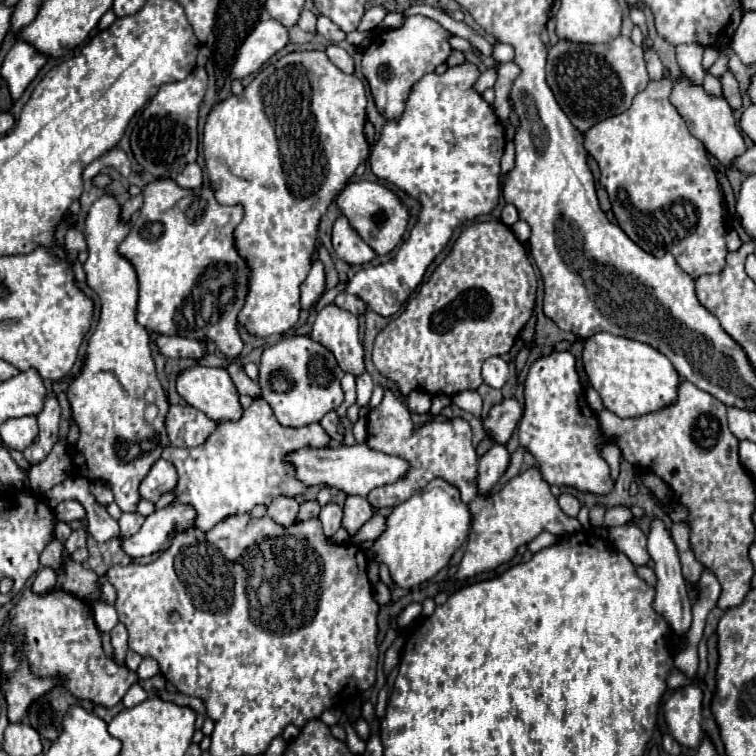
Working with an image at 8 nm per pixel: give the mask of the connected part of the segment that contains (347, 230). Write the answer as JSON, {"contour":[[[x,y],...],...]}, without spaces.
{"contour":[[[340,215],[334,223],[332,245],[334,245],[336,257],[350,265],[364,265],[376,257],[374,249],[362,241],[362,237],[350,227],[344,215]]]}

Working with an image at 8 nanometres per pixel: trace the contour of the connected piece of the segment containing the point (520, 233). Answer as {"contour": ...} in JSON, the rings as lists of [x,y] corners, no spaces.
{"contour":[[[518,220],[511,229],[521,242],[526,242],[530,238],[531,229],[525,221]]]}

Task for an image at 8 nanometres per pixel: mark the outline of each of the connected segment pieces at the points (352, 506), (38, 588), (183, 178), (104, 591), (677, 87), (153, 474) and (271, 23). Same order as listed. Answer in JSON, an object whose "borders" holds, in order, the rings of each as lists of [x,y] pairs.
{"borders":[[[[350,495],[350,497],[346,499],[342,527],[348,531],[350,537],[354,537],[354,535],[360,531],[362,523],[366,523],[370,517],[372,517],[372,507],[370,507],[370,503],[366,501],[366,497]]],[[[44,567],[44,569],[36,575],[36,579],[34,579],[34,583],[32,583],[32,589],[34,589],[34,593],[48,593],[48,591],[52,591],[54,587],[56,587],[56,573],[54,573],[52,567]]],[[[188,163],[184,171],[174,179],[182,189],[196,189],[202,185],[202,169],[198,163]]],[[[104,575],[104,577],[100,577],[100,581],[102,581],[102,587],[100,587],[100,599],[102,599],[104,603],[112,605],[112,603],[114,603],[114,599],[116,599],[114,587],[110,585],[110,581],[108,581],[108,577],[106,577],[106,575]]],[[[682,75],[680,79],[674,79],[670,101],[672,101],[672,105],[678,109],[678,113],[684,117],[684,121],[688,123],[690,133],[692,133],[696,139],[700,139],[700,141],[704,143],[704,147],[706,147],[724,167],[730,167],[730,161],[746,151],[744,139],[742,139],[742,135],[740,135],[740,131],[738,131],[738,127],[736,127],[732,109],[730,109],[730,105],[728,105],[722,97],[714,97],[714,95],[706,93],[700,85],[692,83],[688,77]]],[[[158,459],[150,473],[144,477],[144,481],[140,483],[140,495],[142,499],[158,501],[160,495],[174,489],[174,483],[178,483],[176,467],[166,459]]],[[[274,19],[258,23],[238,49],[238,55],[230,69],[230,79],[242,81],[244,77],[256,73],[286,43],[288,43],[288,29],[282,23]]]]}

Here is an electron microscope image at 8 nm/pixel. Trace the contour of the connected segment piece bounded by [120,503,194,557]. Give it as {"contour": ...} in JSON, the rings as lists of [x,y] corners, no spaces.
{"contour":[[[182,503],[168,505],[148,515],[142,529],[124,541],[120,541],[122,549],[130,557],[144,557],[164,549],[176,533],[194,527],[194,507],[186,507]]]}

